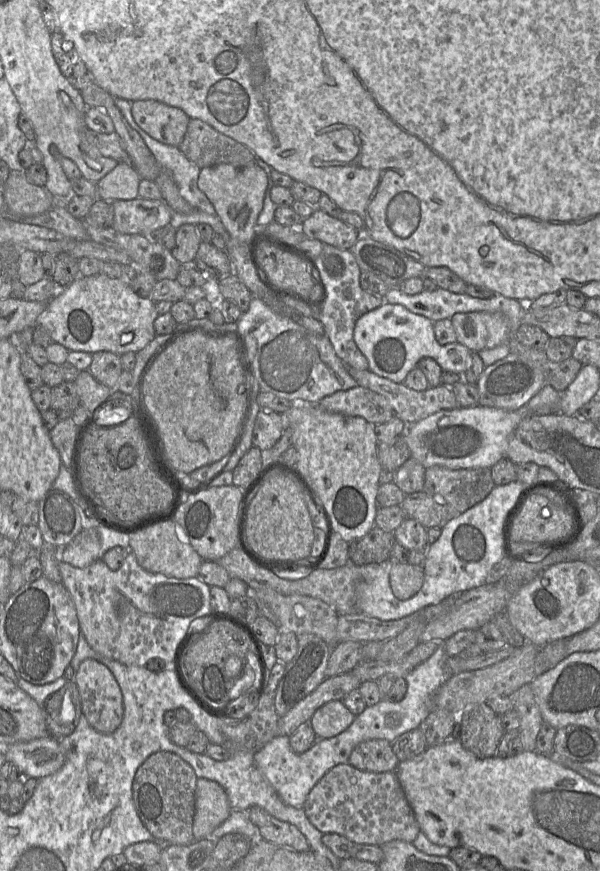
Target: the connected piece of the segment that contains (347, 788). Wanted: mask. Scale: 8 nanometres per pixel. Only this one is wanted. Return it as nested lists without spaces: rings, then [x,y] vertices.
[[[348,763],[330,769],[312,788],[304,812],[323,834],[337,833],[354,843],[383,845],[392,840],[412,843],[420,832],[414,812],[394,771],[362,771]]]

